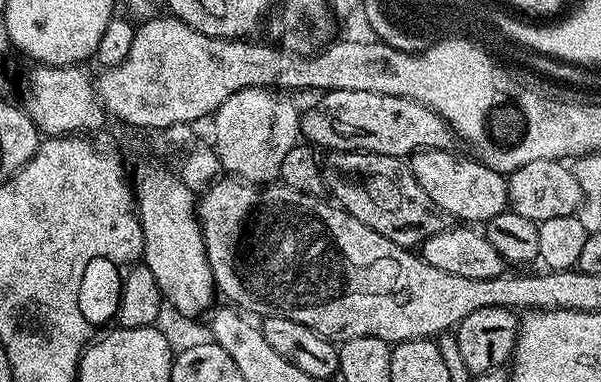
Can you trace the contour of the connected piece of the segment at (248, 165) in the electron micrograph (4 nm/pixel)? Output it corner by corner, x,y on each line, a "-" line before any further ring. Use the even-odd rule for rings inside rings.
245,88
232,94
228,102
224,102
214,111
212,147
223,169
231,177
263,186
279,179
280,166
284,163
288,150
292,150
300,140
300,108
286,96
289,95
285,91
272,88

